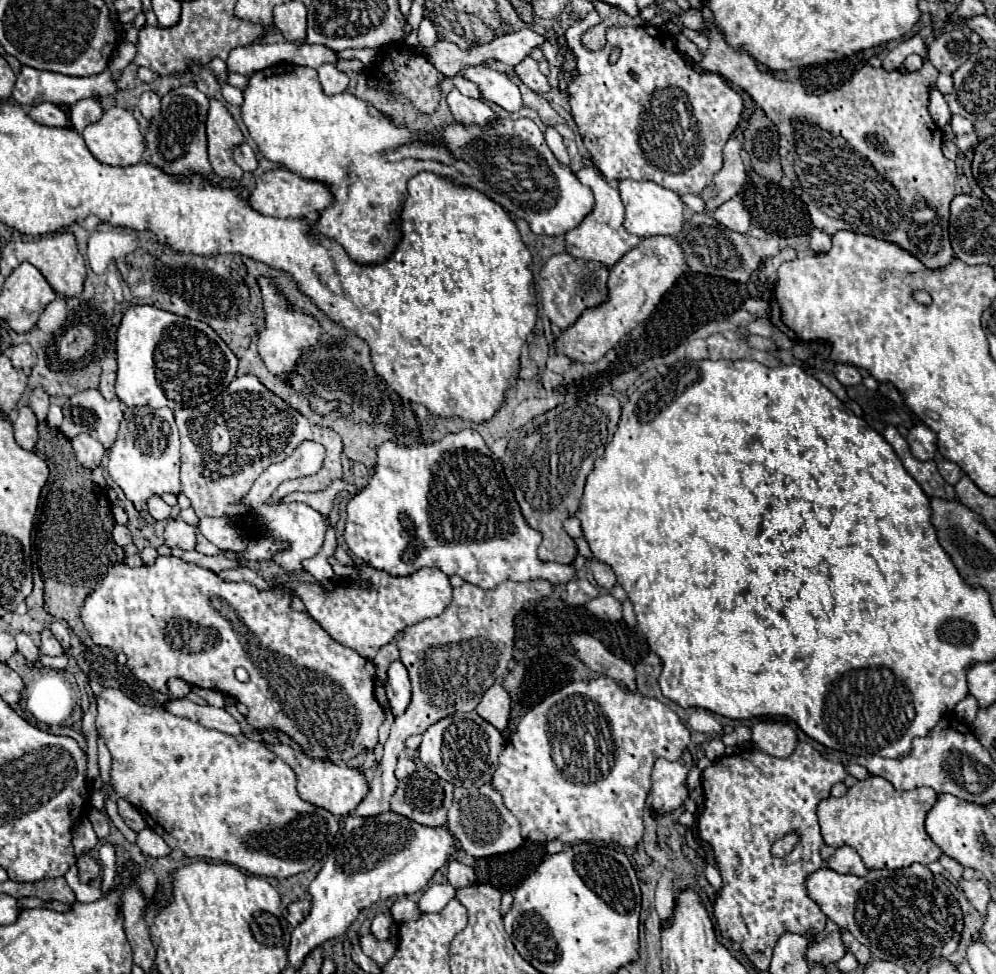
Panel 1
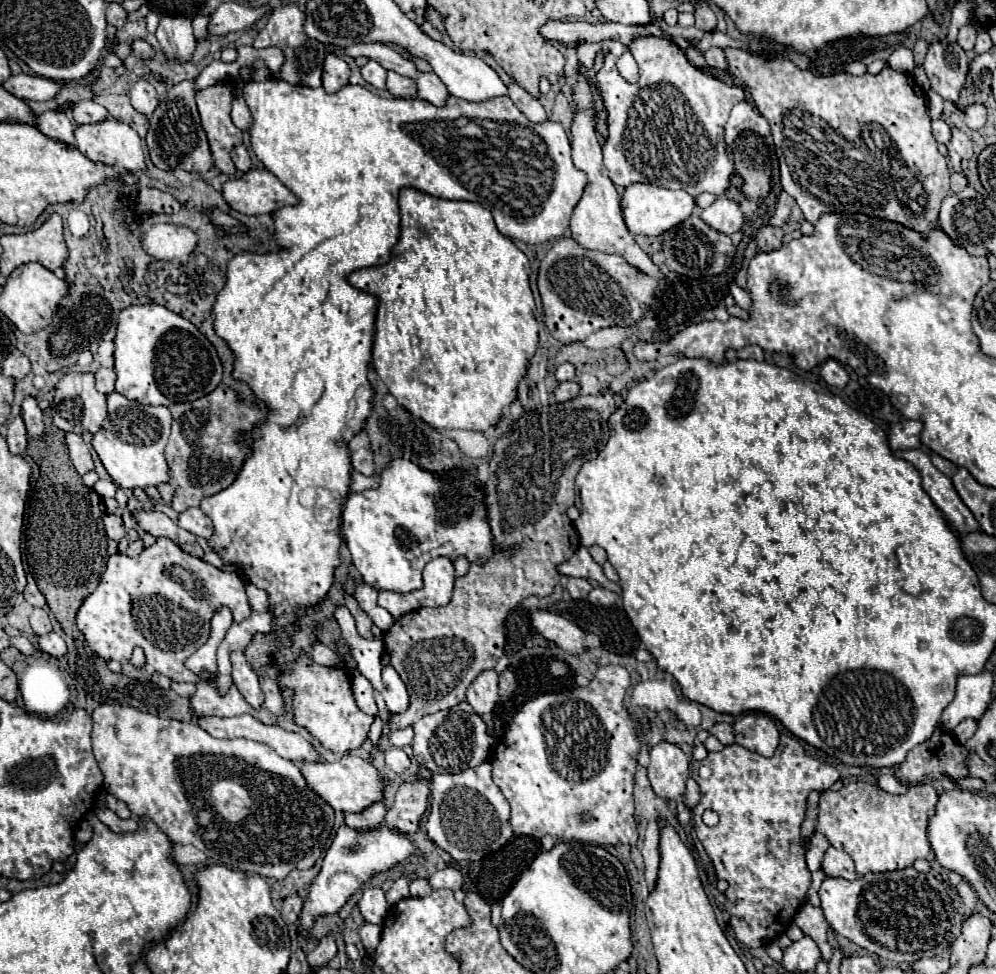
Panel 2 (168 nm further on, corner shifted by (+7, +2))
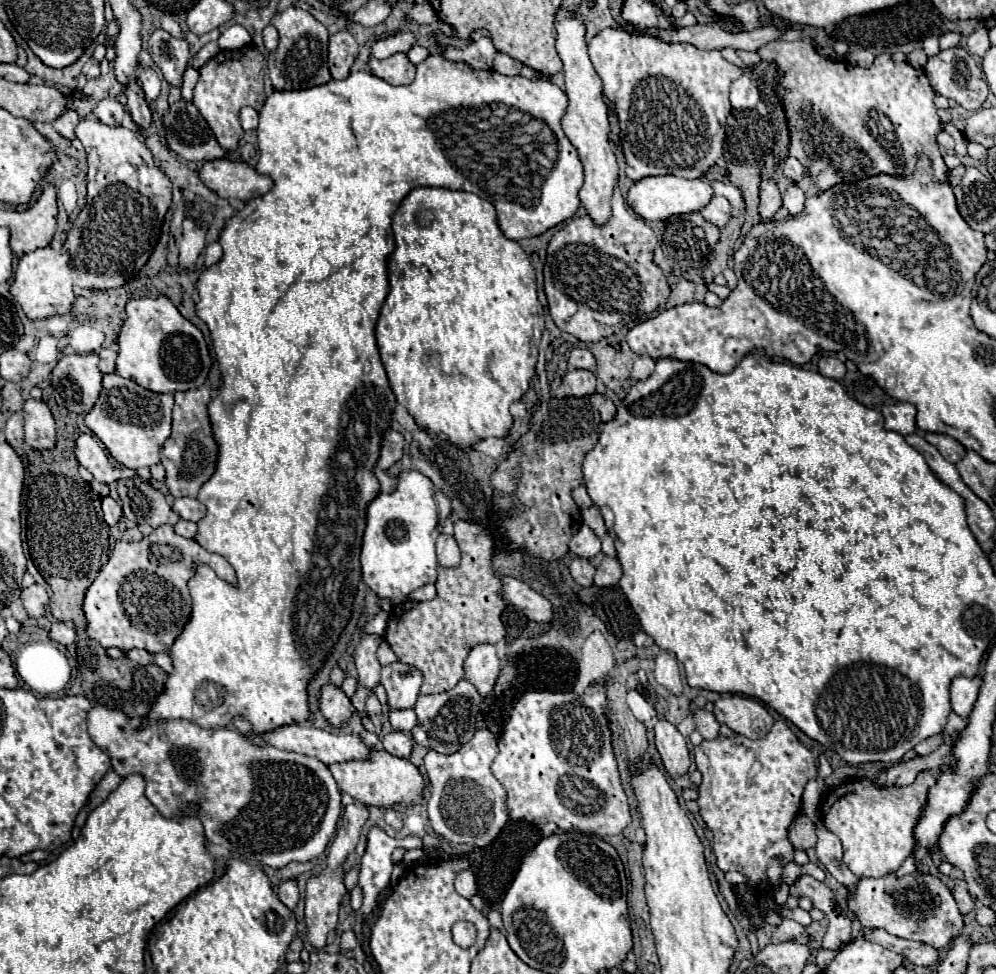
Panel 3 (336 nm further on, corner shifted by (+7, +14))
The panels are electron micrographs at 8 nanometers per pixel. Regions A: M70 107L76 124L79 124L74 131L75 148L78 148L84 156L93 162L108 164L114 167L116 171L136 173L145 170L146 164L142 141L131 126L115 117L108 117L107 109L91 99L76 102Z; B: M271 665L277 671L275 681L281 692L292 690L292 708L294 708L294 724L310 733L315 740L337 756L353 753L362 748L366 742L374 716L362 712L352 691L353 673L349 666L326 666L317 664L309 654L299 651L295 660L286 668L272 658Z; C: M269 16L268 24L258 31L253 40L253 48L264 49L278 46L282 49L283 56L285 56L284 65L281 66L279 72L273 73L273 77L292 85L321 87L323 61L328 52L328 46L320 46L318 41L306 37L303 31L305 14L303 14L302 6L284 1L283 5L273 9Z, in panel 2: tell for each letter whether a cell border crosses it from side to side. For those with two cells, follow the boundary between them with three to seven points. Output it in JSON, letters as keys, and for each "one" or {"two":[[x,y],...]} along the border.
{"A":{"two":[[107,117],[93,123],[79,125]]},"B":"one","C":"one"}

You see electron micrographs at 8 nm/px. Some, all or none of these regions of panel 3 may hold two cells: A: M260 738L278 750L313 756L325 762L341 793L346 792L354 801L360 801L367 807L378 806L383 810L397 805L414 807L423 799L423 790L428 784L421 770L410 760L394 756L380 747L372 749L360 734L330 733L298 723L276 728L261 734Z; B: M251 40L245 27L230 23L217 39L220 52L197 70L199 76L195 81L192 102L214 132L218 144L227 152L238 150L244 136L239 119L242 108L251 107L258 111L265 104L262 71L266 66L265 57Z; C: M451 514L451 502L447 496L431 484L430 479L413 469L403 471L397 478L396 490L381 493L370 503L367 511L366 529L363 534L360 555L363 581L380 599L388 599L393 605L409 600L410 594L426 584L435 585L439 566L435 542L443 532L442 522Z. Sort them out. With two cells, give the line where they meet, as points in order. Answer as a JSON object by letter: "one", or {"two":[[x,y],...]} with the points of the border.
{"A":{"two":[[373,749],[365,759],[352,759],[328,765]]},"B":{"two":[[251,44],[246,44],[239,48],[221,49]]},"C":"one"}

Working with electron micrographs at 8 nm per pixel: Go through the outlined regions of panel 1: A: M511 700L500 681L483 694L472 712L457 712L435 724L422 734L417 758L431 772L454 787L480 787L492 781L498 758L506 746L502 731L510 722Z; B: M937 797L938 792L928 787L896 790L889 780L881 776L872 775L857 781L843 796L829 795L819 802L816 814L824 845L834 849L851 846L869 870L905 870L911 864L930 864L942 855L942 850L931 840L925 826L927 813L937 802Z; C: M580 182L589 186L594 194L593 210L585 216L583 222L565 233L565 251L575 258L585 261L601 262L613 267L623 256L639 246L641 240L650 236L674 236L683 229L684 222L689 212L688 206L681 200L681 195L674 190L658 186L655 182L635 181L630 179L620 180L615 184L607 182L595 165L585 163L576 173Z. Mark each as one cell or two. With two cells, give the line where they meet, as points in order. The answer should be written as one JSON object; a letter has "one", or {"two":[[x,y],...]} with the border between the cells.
{"A":{"two":[[475,711],[488,721],[501,731]]},"B":"one","C":{"two":[[616,184],[624,209],[624,227],[641,239]]}}

